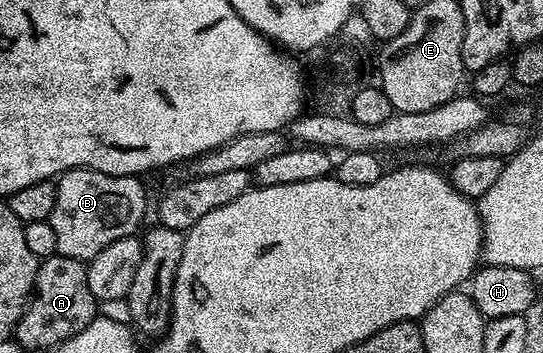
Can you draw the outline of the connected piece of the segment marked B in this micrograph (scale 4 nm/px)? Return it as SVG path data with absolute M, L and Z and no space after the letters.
M68 169L56 178L55 211L51 211L48 220L55 227L58 254L88 263L115 239L134 236L145 217L141 181L137 175L116 177L94 169Z

